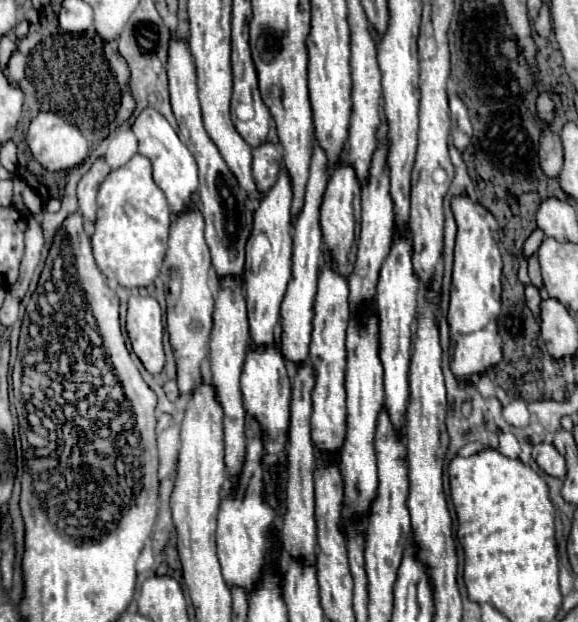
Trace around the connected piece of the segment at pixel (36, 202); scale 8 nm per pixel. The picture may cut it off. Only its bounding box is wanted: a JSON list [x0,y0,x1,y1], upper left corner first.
[22,188,42,214]

